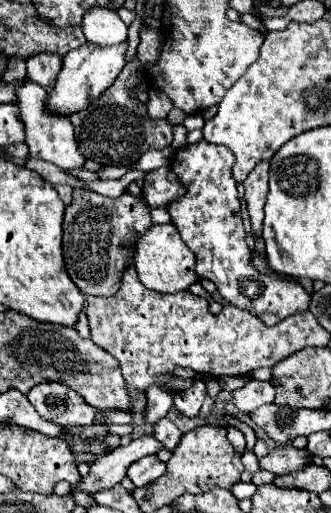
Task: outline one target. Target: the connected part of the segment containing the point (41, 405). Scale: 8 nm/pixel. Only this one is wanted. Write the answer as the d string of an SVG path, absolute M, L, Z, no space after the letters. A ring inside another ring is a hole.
M39 384L27 394L33 408L45 420L59 426L89 426L95 422L97 412L77 392L63 384Z

